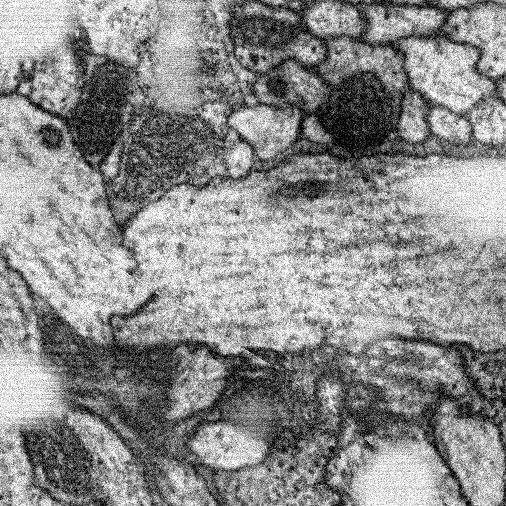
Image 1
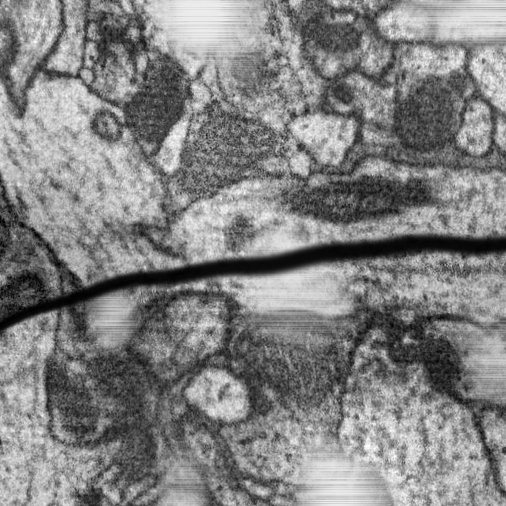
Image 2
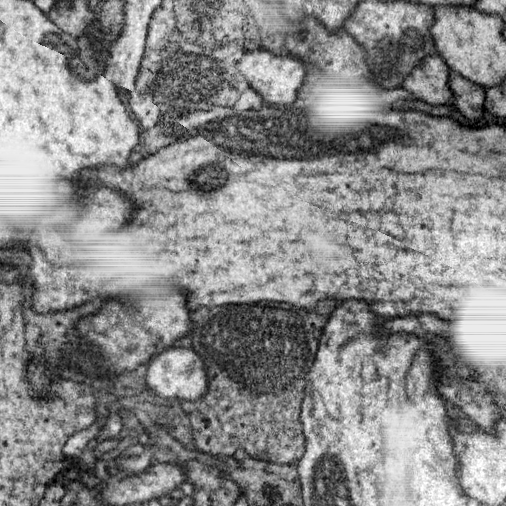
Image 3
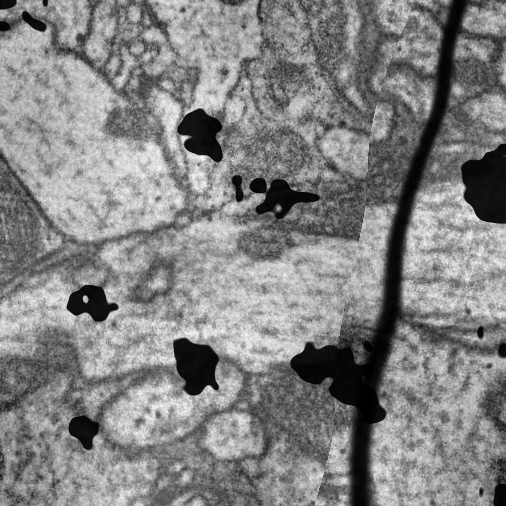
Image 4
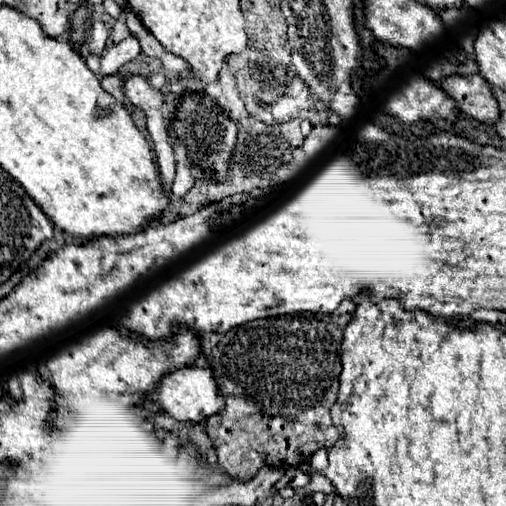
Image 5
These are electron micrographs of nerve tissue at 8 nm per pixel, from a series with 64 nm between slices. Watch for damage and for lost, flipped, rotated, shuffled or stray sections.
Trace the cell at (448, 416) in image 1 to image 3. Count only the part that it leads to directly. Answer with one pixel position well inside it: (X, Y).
(490, 469)

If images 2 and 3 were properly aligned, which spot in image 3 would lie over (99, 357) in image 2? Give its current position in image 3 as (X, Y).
(68, 329)

